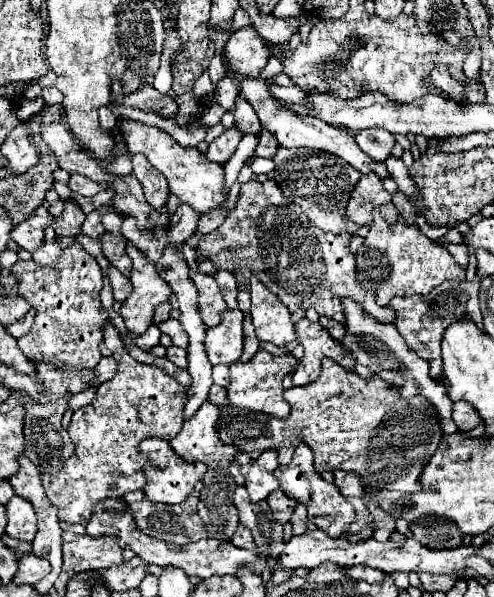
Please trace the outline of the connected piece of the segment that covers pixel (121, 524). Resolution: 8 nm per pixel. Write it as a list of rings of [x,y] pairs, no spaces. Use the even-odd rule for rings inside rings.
[[[109,498],[97,504],[97,508],[93,510],[91,522],[87,524],[87,534],[89,536],[105,536],[105,534],[113,534],[119,538],[119,546],[125,550],[133,550],[139,558],[143,558],[147,564],[157,564],[161,568],[165,566],[175,566],[185,570],[185,574],[189,576],[199,576],[199,578],[209,578],[213,574],[237,574],[239,568],[249,568],[257,574],[261,574],[261,570],[269,568],[269,558],[265,556],[255,556],[249,550],[237,548],[231,542],[217,542],[217,540],[199,540],[193,544],[185,544],[185,546],[173,546],[173,544],[165,544],[161,540],[149,538],[147,534],[143,534],[141,530],[137,530],[133,516],[127,512],[127,504],[121,498]]]

